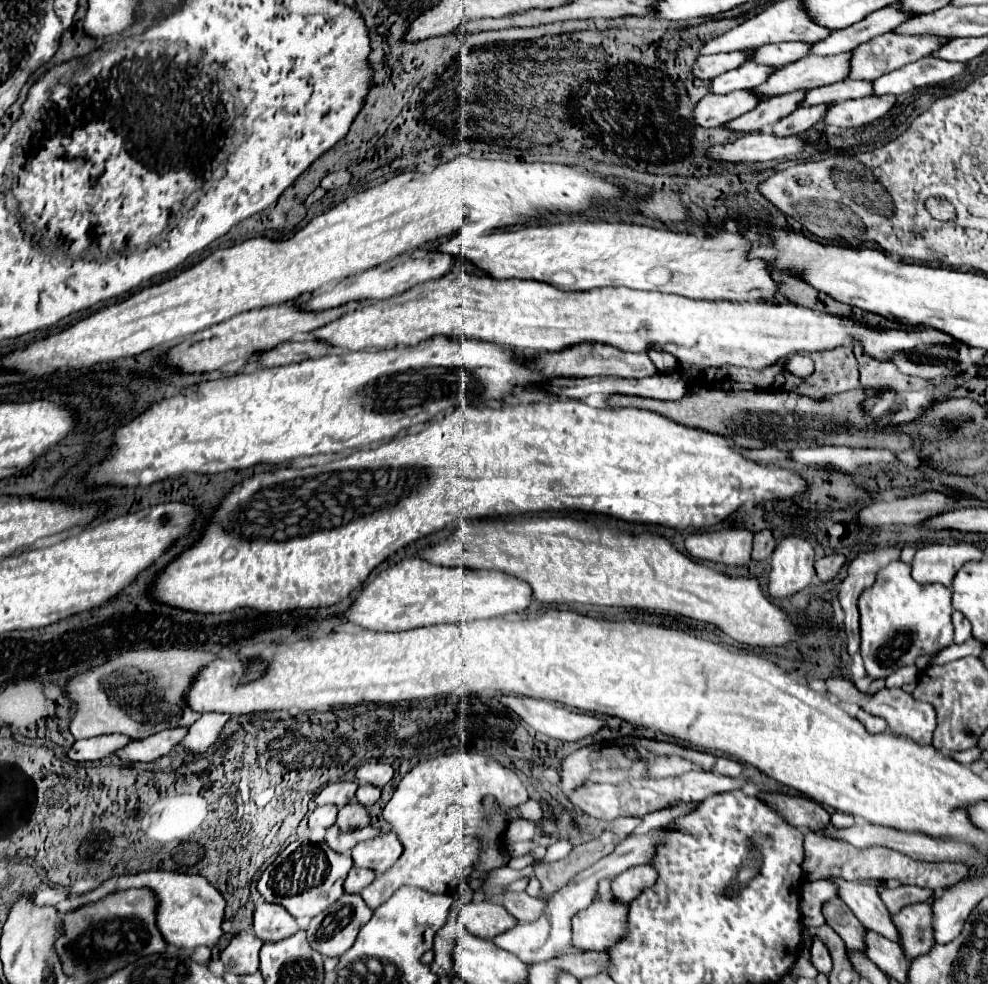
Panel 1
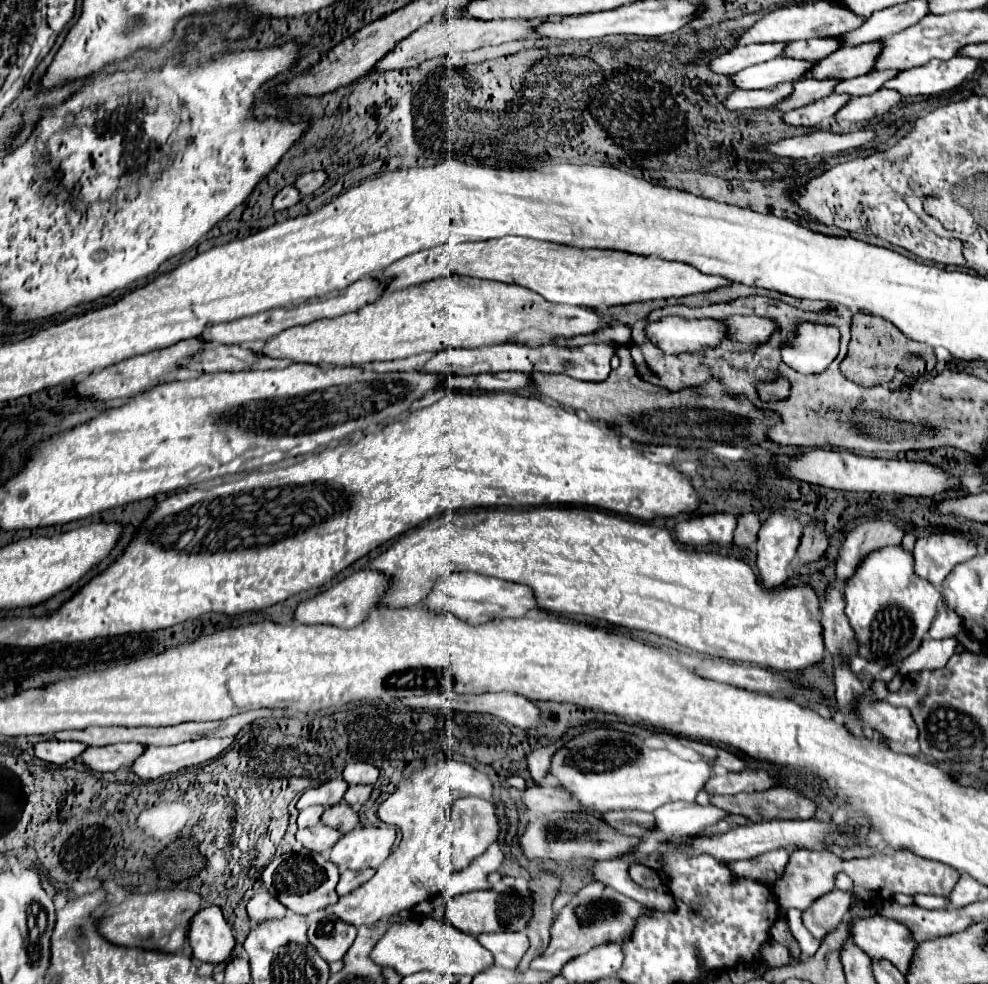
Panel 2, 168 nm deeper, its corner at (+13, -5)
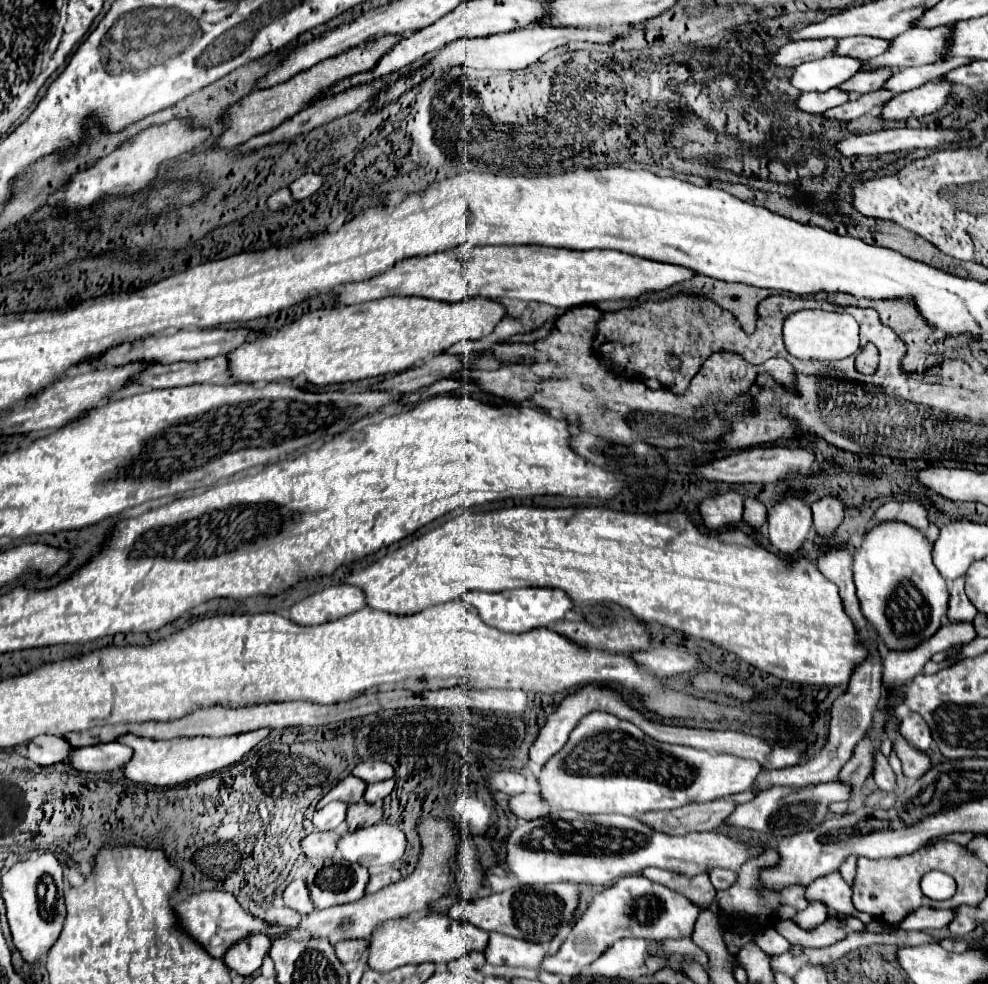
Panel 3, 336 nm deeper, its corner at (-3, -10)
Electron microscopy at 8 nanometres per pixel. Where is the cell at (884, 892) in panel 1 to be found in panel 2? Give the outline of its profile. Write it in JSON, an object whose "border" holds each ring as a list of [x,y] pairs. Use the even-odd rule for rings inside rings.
{"border":[[[916,894],[914,896],[914,904],[922,906],[922,908],[936,910],[936,908],[946,908],[948,906],[948,900],[942,898],[942,896],[932,896],[932,894]]]}

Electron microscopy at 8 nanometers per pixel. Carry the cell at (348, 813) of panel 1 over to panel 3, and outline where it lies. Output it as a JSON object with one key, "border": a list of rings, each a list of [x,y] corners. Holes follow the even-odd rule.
{"border":[[[358,801],[358,803],[352,803],[348,807],[348,815],[346,815],[346,825],[348,829],[356,831],[356,829],[362,829],[362,827],[370,827],[372,823],[378,823],[382,819],[382,807],[378,805],[370,805],[370,803],[364,803]]]}

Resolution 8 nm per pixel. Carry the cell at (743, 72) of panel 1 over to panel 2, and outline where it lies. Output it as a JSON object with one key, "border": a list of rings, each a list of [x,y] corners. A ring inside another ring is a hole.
{"border":[[[772,58],[768,62],[744,68],[730,76],[732,84],[738,90],[754,90],[754,88],[770,88],[782,82],[792,82],[798,76],[802,76],[812,64],[804,60],[792,60],[792,58]]]}

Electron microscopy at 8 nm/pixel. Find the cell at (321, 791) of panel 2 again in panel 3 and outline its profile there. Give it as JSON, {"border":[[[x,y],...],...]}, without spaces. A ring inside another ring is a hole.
{"border":[[[348,775],[344,777],[336,787],[330,789],[330,793],[326,793],[320,803],[316,805],[316,809],[322,809],[326,803],[330,801],[344,801],[344,803],[356,803],[362,799],[364,795],[364,789],[366,789],[366,783],[356,779],[354,775]]]}

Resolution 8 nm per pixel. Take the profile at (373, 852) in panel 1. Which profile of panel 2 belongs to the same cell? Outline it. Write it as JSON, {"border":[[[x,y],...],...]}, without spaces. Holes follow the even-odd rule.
{"border":[[[354,828],[332,848],[332,862],[340,870],[378,868],[396,840],[394,828]]]}

